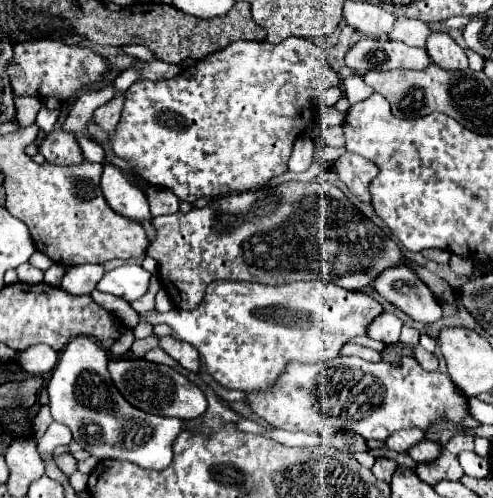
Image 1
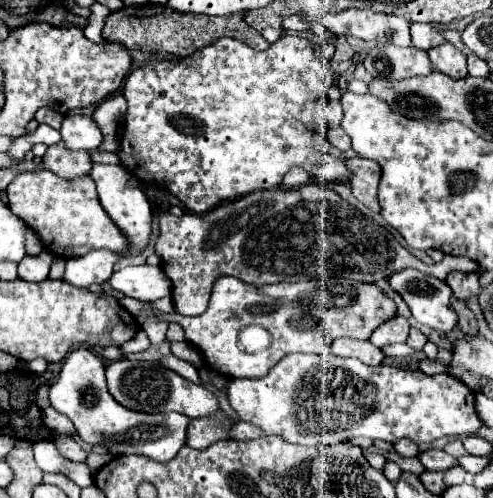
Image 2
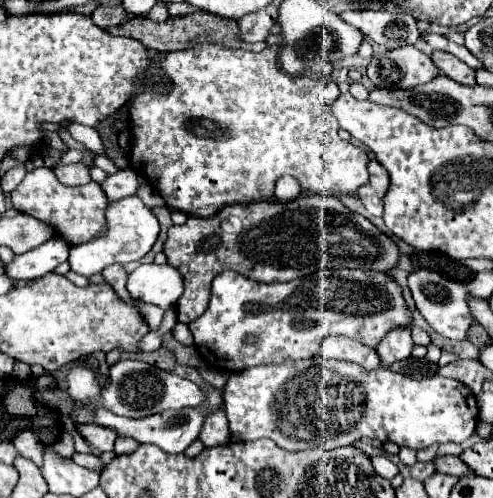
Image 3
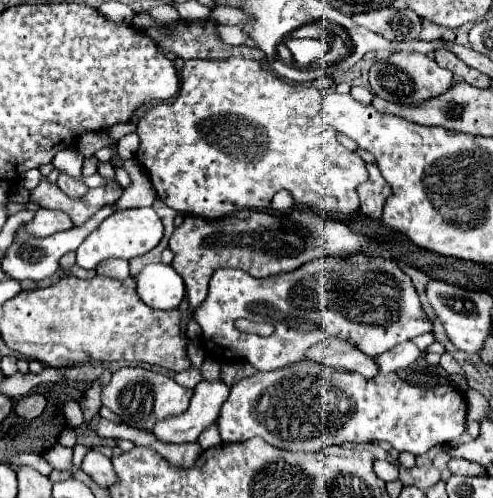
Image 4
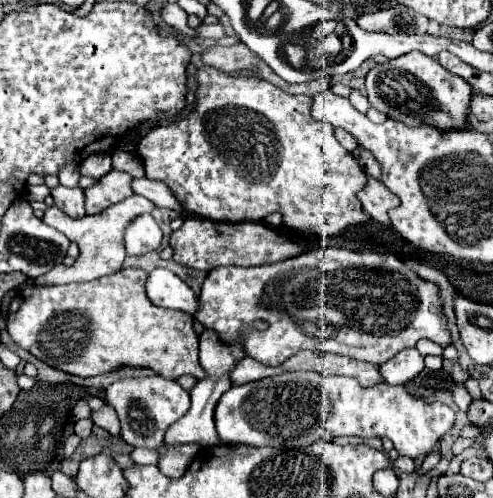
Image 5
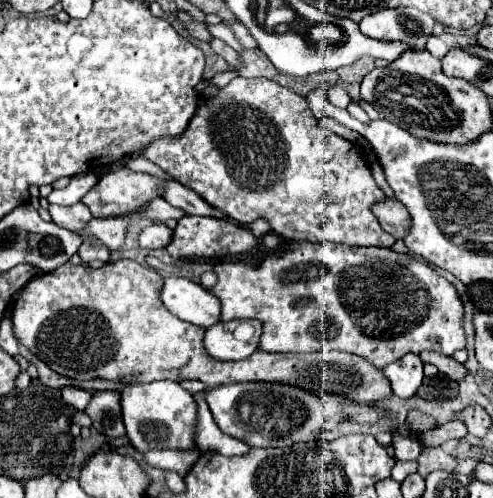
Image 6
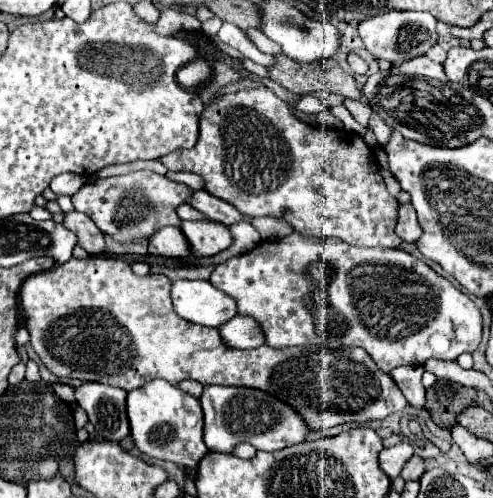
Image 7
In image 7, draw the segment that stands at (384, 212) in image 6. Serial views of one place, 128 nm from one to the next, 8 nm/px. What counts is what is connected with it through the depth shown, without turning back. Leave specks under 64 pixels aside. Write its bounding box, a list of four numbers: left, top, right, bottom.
[396,204,422,244]

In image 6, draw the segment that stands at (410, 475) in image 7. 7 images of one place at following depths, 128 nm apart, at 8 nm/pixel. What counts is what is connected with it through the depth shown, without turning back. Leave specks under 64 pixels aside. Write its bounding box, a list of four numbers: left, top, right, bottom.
[392,462,418,482]

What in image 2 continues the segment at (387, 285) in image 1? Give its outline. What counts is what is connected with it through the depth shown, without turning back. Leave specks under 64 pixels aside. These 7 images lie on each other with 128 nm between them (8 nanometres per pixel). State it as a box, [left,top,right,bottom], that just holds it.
[390,268,458,332]

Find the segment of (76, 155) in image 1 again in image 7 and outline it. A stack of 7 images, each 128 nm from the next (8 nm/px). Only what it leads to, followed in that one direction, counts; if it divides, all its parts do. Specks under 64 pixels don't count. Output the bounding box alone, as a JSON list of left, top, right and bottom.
[64,212,104,254]

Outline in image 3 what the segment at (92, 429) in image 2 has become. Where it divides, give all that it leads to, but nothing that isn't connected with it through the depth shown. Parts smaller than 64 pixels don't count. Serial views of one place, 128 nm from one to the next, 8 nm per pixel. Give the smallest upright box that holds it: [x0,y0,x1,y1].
[66,364,222,454]

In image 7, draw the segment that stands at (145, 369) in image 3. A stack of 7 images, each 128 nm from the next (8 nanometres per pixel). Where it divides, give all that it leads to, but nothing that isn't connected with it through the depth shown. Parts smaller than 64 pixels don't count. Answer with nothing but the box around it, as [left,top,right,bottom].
[126,380,208,470]

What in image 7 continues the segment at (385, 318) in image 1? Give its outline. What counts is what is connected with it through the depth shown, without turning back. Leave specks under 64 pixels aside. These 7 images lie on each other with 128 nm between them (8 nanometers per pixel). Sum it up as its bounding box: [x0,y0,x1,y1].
[390,366,424,410]

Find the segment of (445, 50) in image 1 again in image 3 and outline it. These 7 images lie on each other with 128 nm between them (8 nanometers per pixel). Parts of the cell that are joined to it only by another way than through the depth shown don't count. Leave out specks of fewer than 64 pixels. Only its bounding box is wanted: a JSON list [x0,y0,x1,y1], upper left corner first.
[432,52,476,86]

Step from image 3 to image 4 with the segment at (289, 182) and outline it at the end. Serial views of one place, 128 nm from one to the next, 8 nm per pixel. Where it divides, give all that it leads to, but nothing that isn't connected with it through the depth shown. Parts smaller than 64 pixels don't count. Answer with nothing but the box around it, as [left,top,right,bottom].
[272,190,294,212]

